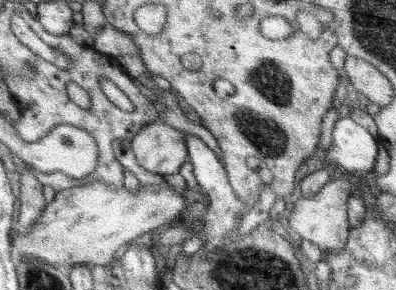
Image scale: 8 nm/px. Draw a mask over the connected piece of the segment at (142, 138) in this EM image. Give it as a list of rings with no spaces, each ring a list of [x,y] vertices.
[[[157,119],[141,128],[139,133],[130,141],[136,163],[151,174],[170,176],[179,173],[181,165],[188,160],[187,135],[178,132]]]

